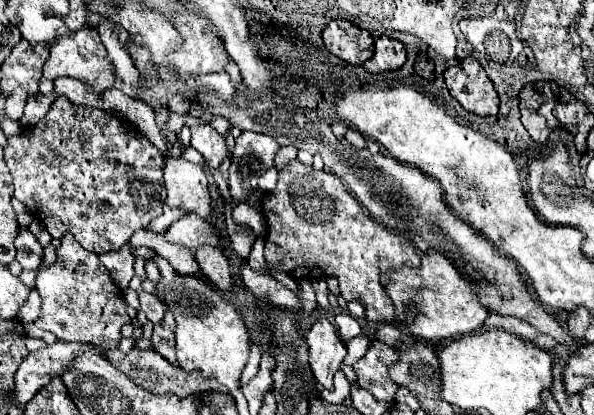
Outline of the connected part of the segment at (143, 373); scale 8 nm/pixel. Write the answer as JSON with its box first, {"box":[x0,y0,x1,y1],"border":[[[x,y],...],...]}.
{"box":[101,348,227,396],"border":[[[101,348],[101,352],[105,352],[105,356],[111,360],[111,364],[115,368],[119,368],[123,374],[127,374],[135,384],[141,384],[143,388],[147,388],[149,392],[155,394],[177,394],[177,396],[191,396],[197,392],[227,392],[225,386],[221,386],[215,380],[207,380],[203,376],[199,376],[199,372],[185,372],[179,366],[171,366],[161,354],[157,354],[155,350],[129,350],[129,352],[119,352],[117,348],[113,350],[105,350]]]}

